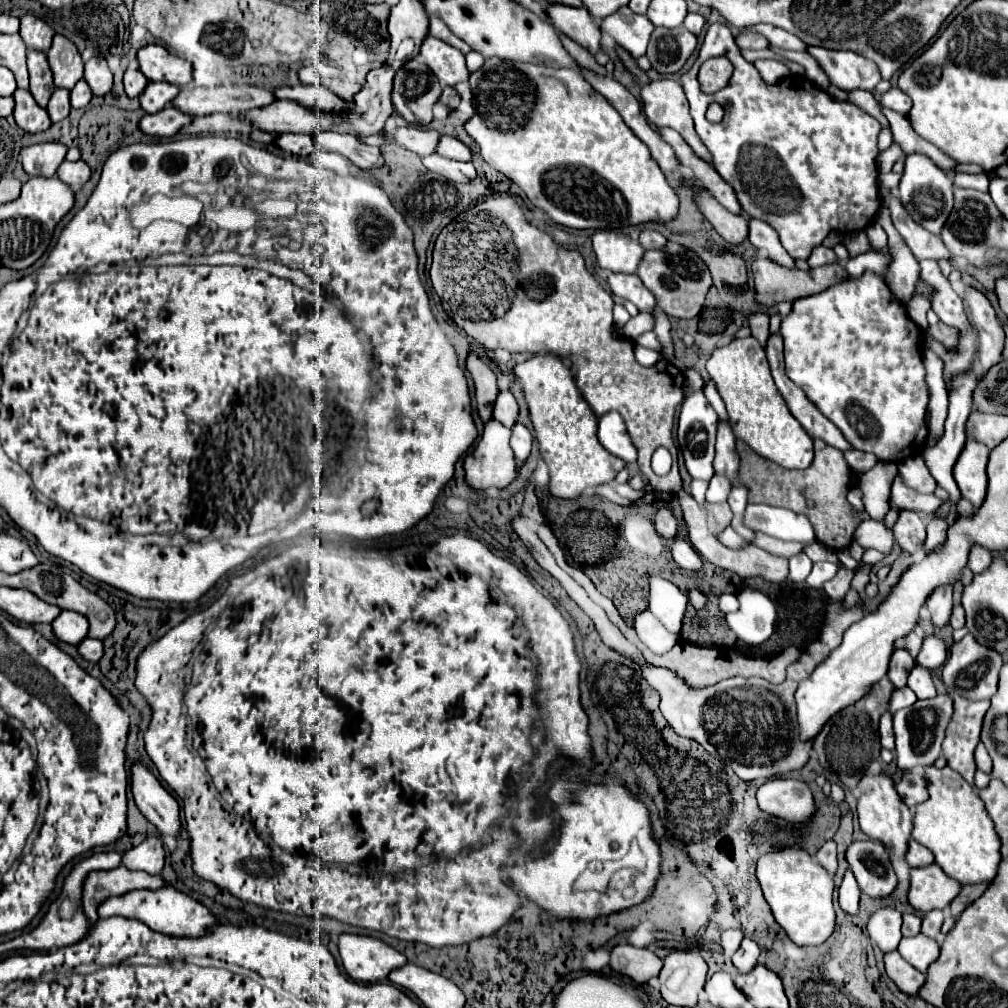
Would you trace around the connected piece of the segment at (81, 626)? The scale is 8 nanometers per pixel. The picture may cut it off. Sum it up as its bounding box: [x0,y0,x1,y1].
[53,611,87,645]

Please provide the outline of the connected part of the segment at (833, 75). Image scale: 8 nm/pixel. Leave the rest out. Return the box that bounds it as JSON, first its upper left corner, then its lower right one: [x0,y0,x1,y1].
[807,47,881,93]

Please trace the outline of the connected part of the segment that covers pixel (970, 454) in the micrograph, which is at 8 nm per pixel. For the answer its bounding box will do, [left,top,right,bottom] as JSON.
[953,439,989,509]

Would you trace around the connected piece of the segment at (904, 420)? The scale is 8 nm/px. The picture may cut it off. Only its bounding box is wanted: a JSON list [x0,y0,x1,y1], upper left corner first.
[781,273,929,463]

